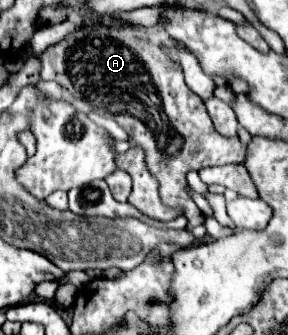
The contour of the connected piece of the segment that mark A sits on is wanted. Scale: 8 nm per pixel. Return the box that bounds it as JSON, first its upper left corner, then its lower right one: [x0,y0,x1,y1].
[34,24,246,230]

